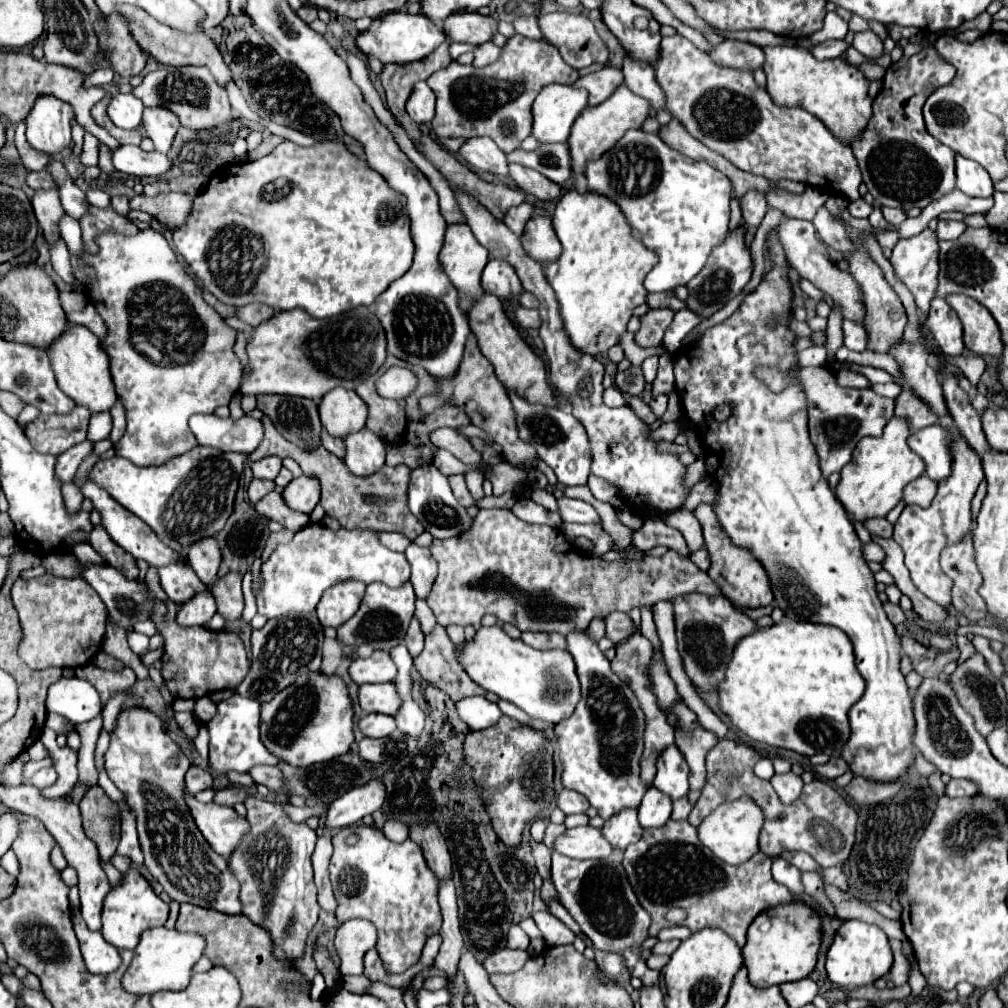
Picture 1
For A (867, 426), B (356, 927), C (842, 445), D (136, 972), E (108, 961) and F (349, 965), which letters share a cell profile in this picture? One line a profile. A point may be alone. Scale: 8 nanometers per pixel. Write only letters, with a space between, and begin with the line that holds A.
A C
B F
D
E

